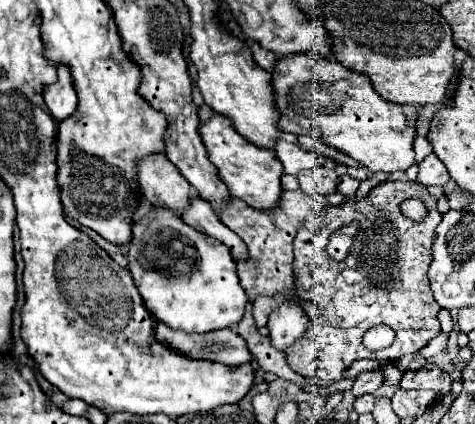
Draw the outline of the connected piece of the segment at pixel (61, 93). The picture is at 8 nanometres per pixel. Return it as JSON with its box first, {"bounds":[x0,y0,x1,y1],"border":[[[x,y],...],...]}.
{"bounds":[44,64,78,120],"border":[[[58,64],[58,80],[54,84],[46,84],[44,88],[44,102],[50,110],[50,114],[56,120],[68,118],[78,104],[76,90],[72,86],[72,74],[66,68],[66,64]]]}

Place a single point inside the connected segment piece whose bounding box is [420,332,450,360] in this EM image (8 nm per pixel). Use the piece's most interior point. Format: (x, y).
(436, 345)

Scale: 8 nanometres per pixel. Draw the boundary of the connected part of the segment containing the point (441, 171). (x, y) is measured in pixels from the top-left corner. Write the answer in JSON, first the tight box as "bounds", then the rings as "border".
{"bounds":[418,154,450,188],"border":[[[436,154],[426,156],[418,166],[420,166],[418,182],[424,184],[426,188],[430,188],[430,186],[446,186],[448,184],[450,176],[448,176],[444,164],[438,160]]]}

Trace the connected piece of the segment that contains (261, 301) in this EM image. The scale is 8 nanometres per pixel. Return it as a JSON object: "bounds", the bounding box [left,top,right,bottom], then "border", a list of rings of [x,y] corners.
{"bounds":[254,292,286,328],"border":[[[280,292],[280,294],[274,294],[274,296],[258,296],[254,300],[254,320],[256,320],[258,328],[266,326],[268,316],[284,302],[284,298],[286,298],[286,294]]]}

